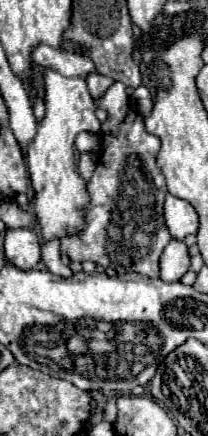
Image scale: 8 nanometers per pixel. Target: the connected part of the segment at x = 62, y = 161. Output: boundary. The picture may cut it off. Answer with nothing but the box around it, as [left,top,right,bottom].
[27,68,101,240]

